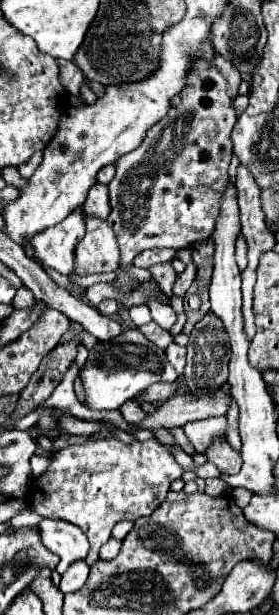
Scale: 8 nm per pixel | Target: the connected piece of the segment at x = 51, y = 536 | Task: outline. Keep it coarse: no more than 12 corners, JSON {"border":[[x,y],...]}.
{"border":[[46,518],[38,524],[44,546],[62,558],[56,572],[88,556],[78,526]]}

